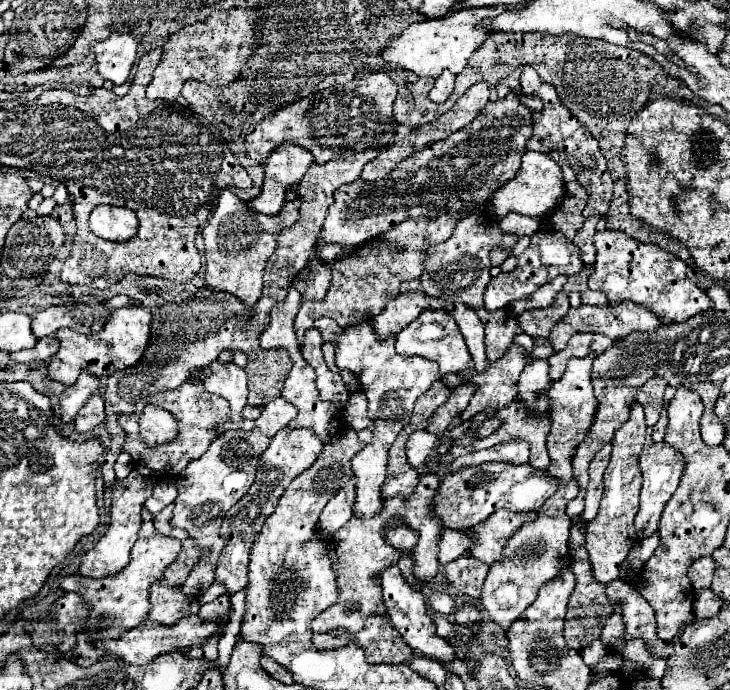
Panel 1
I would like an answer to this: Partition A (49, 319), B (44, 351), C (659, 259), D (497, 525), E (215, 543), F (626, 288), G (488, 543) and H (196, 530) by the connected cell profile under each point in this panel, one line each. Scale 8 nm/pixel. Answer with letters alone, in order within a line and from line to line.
A
B
C F
D G
E H

